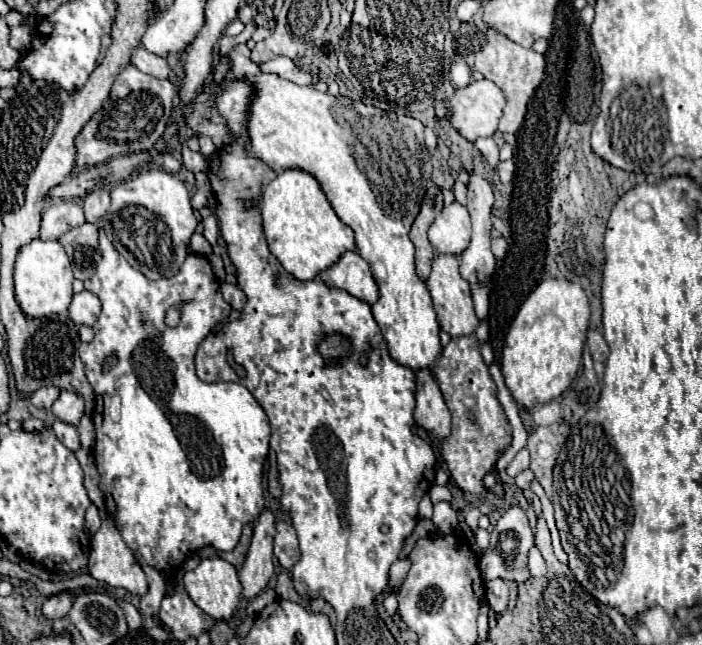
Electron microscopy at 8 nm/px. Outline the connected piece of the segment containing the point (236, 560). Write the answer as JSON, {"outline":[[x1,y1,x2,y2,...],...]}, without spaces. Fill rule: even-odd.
{"outline":[[246,525,246,527,242,529,242,537,240,537,238,545,236,545,230,553,220,553,220,557,226,559,228,563,232,563,236,569,240,569,242,563,244,563,244,559,246,559,246,553,248,553,250,539,252,539,252,525]]}

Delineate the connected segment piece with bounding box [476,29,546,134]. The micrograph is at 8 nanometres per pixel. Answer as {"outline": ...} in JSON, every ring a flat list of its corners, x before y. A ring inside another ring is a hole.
{"outline":[[488,29,486,33,486,45,476,53,476,69,490,81,494,81,504,97,506,97,506,105,504,105,504,113,500,117,500,125,498,131,500,133,516,134,522,127,527,112,528,101,532,99,536,89,540,86,540,81,544,77,544,57,534,53,532,49,524,49,520,45,516,45,514,41,506,39,504,35,498,35,496,31]]}

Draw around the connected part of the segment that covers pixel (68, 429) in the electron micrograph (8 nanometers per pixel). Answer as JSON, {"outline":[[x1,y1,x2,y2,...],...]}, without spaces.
{"outline":[[56,419,56,421,54,421,54,425,52,425,52,429,54,429,54,433,56,433,58,441,60,441,60,443,64,443,70,451,76,451,76,449,80,447,78,431,74,429,74,425,68,425,68,423,64,423,64,421]]}

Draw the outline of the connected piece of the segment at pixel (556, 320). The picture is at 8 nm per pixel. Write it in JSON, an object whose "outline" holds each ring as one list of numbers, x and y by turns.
{"outline":[[550,279,530,293,516,313,502,349,502,375,516,403,532,409,560,397,570,387,580,367,588,321,588,297,578,283]]}

